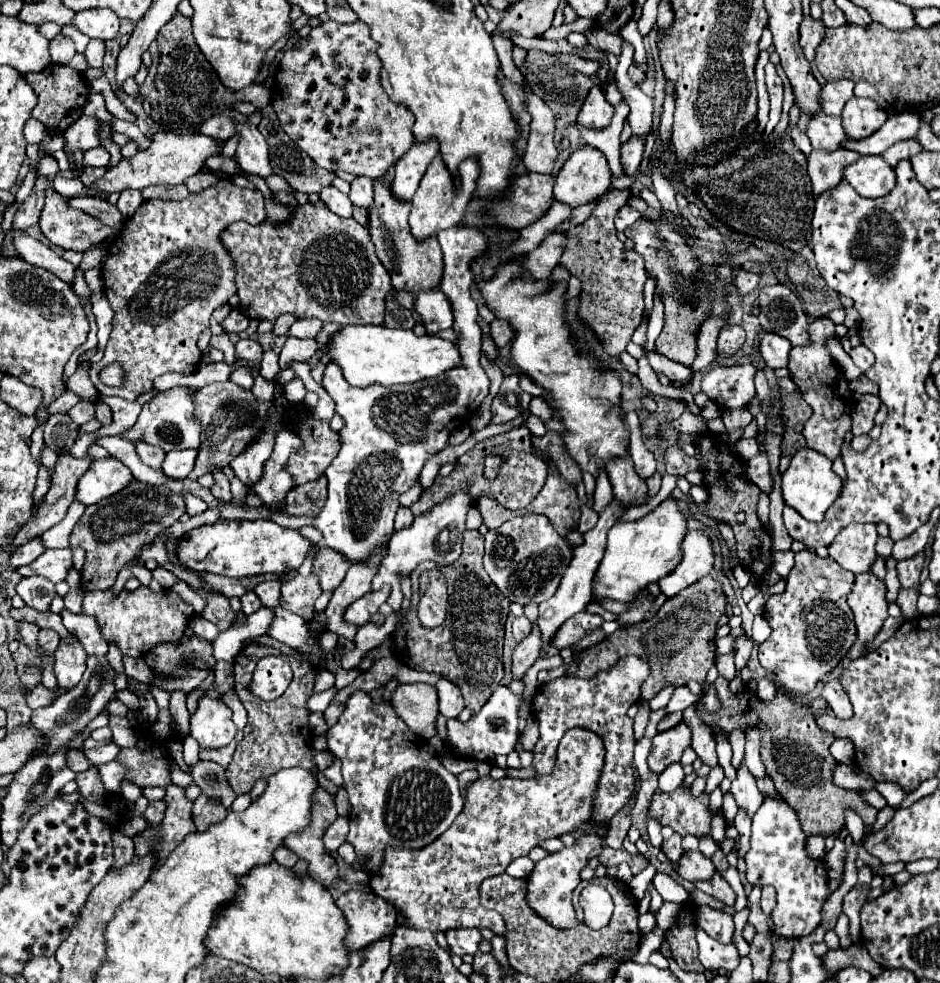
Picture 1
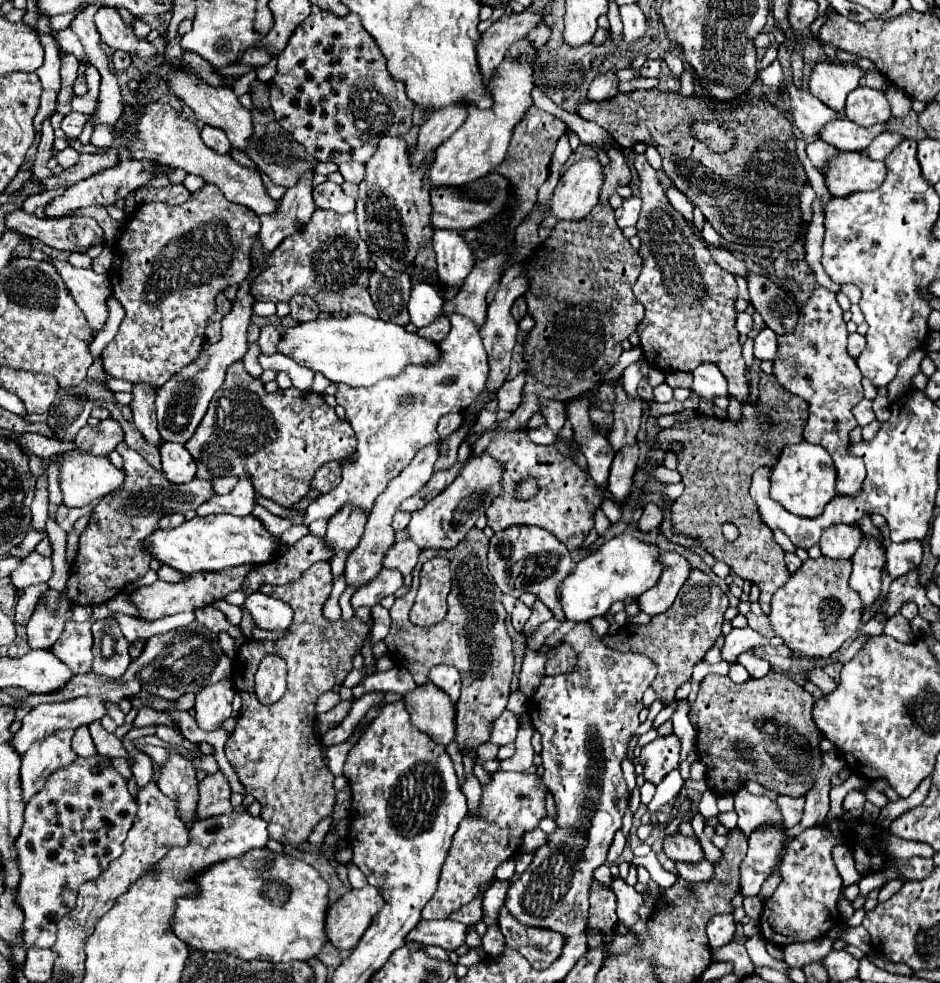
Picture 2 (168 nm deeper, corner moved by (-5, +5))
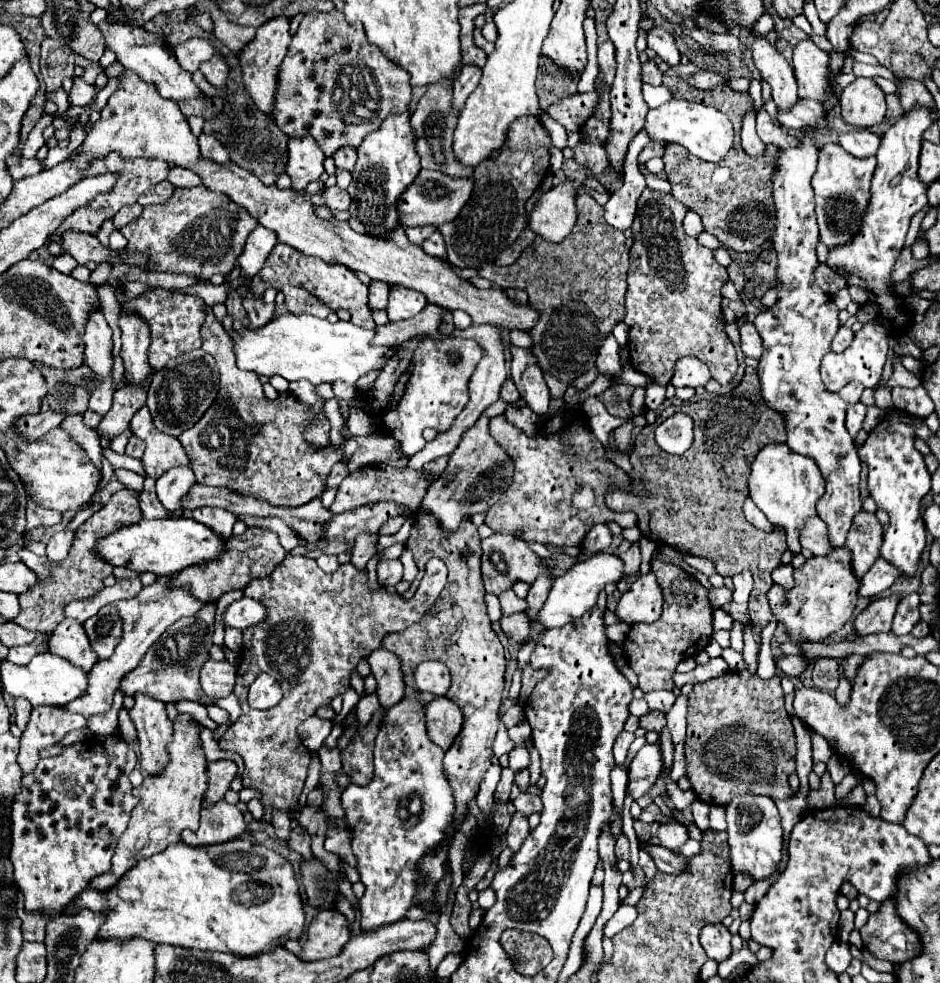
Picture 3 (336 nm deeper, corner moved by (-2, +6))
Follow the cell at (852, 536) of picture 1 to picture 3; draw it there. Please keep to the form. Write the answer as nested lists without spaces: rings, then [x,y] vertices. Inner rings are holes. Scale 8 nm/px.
[[[811,517],[811,521],[807,521],[799,533],[799,543],[813,555],[829,555],[835,549],[829,541],[829,529],[819,517]]]

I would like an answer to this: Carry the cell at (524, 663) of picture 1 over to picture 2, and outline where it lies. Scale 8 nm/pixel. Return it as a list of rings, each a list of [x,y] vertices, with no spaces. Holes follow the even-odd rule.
[[[536,600],[534,606],[532,606],[532,616],[528,618],[524,630],[526,630],[526,632],[534,632],[542,622],[546,622],[546,620],[550,620],[550,618],[552,618],[552,612],[550,612],[540,600]]]

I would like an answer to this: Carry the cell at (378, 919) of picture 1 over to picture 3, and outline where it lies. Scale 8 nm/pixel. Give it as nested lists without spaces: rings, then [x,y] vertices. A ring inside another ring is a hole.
[[[323,909],[307,929],[307,941],[301,951],[303,961],[329,959],[341,953],[351,939],[349,921],[337,909]]]

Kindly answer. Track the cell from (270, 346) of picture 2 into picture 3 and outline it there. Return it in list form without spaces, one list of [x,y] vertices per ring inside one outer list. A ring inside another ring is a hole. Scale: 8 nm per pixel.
[[[249,293],[247,299],[243,301],[243,307],[249,315],[249,325],[247,329],[259,329],[263,325],[267,325],[271,319],[273,319],[273,311],[275,311],[275,305],[273,303],[263,303],[261,299],[253,299],[253,295]]]

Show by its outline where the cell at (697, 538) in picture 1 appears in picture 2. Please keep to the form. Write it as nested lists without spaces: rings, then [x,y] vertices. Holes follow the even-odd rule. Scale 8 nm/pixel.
[[[674,552],[662,554],[662,566],[666,570],[662,570],[662,578],[658,578],[656,586],[646,590],[646,594],[642,594],[642,598],[636,598],[640,612],[644,612],[648,616],[658,616],[658,614],[666,612],[674,604],[678,590],[682,588],[688,574],[692,572],[686,558],[682,558]]]

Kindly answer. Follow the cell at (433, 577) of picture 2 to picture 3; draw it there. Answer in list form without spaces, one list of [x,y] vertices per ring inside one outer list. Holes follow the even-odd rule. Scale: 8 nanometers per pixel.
[[[285,557],[269,577],[253,579],[245,587],[245,597],[265,603],[269,615],[263,625],[243,631],[237,681],[243,685],[251,685],[253,681],[249,675],[241,675],[241,671],[271,673],[283,685],[283,699],[277,707],[255,711],[247,705],[243,689],[243,693],[237,695],[243,713],[219,739],[219,747],[237,751],[243,757],[243,787],[253,787],[261,793],[265,809],[261,823],[271,823],[273,811],[293,813],[299,803],[311,753],[303,745],[297,727],[311,717],[317,707],[329,705],[337,693],[349,687],[351,671],[361,657],[371,655],[371,651],[381,645],[383,635],[405,631],[425,617],[443,591],[447,576],[447,567],[439,557],[429,559],[419,589],[409,601],[403,601],[397,593],[371,593],[367,573],[359,573],[351,563],[327,575],[317,567],[315,559]]]

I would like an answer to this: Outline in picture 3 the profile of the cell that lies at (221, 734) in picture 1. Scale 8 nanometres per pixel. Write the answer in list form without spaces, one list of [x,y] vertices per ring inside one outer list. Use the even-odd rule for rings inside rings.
[[[209,659],[207,665],[203,665],[201,689],[213,703],[227,697],[233,691],[233,687],[235,687],[235,665],[231,665],[229,661],[213,661],[213,659]]]

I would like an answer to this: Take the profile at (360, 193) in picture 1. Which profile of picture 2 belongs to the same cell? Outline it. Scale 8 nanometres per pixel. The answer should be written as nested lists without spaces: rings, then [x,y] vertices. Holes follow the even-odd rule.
[[[344,162],[344,164],[338,166],[338,172],[344,176],[346,182],[358,184],[364,178],[364,164],[360,164],[360,162]]]

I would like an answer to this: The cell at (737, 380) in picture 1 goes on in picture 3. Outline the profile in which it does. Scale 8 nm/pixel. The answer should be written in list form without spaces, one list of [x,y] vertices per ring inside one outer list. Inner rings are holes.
[[[683,357],[681,361],[677,361],[675,373],[671,379],[671,383],[675,387],[701,387],[709,381],[711,381],[711,373],[709,373],[707,365],[695,357],[693,359]]]

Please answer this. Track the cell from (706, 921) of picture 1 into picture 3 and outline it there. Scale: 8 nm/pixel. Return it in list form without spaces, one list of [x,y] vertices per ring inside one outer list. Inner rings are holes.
[[[711,923],[701,931],[701,945],[707,957],[721,963],[731,955],[731,933],[723,923]]]

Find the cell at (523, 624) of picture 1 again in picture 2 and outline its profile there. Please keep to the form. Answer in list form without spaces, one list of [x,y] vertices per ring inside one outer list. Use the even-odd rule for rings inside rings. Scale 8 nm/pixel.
[[[518,600],[516,606],[514,606],[514,610],[512,610],[512,614],[510,614],[510,618],[512,618],[512,626],[520,632],[524,628],[526,620],[530,618],[530,608]]]

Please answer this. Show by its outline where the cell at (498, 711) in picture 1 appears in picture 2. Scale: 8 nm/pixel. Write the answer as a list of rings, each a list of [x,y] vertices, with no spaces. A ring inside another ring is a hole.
[[[504,710],[504,714],[494,722],[494,730],[492,730],[490,742],[504,746],[504,744],[516,740],[516,732],[518,732],[516,716],[510,710]]]

